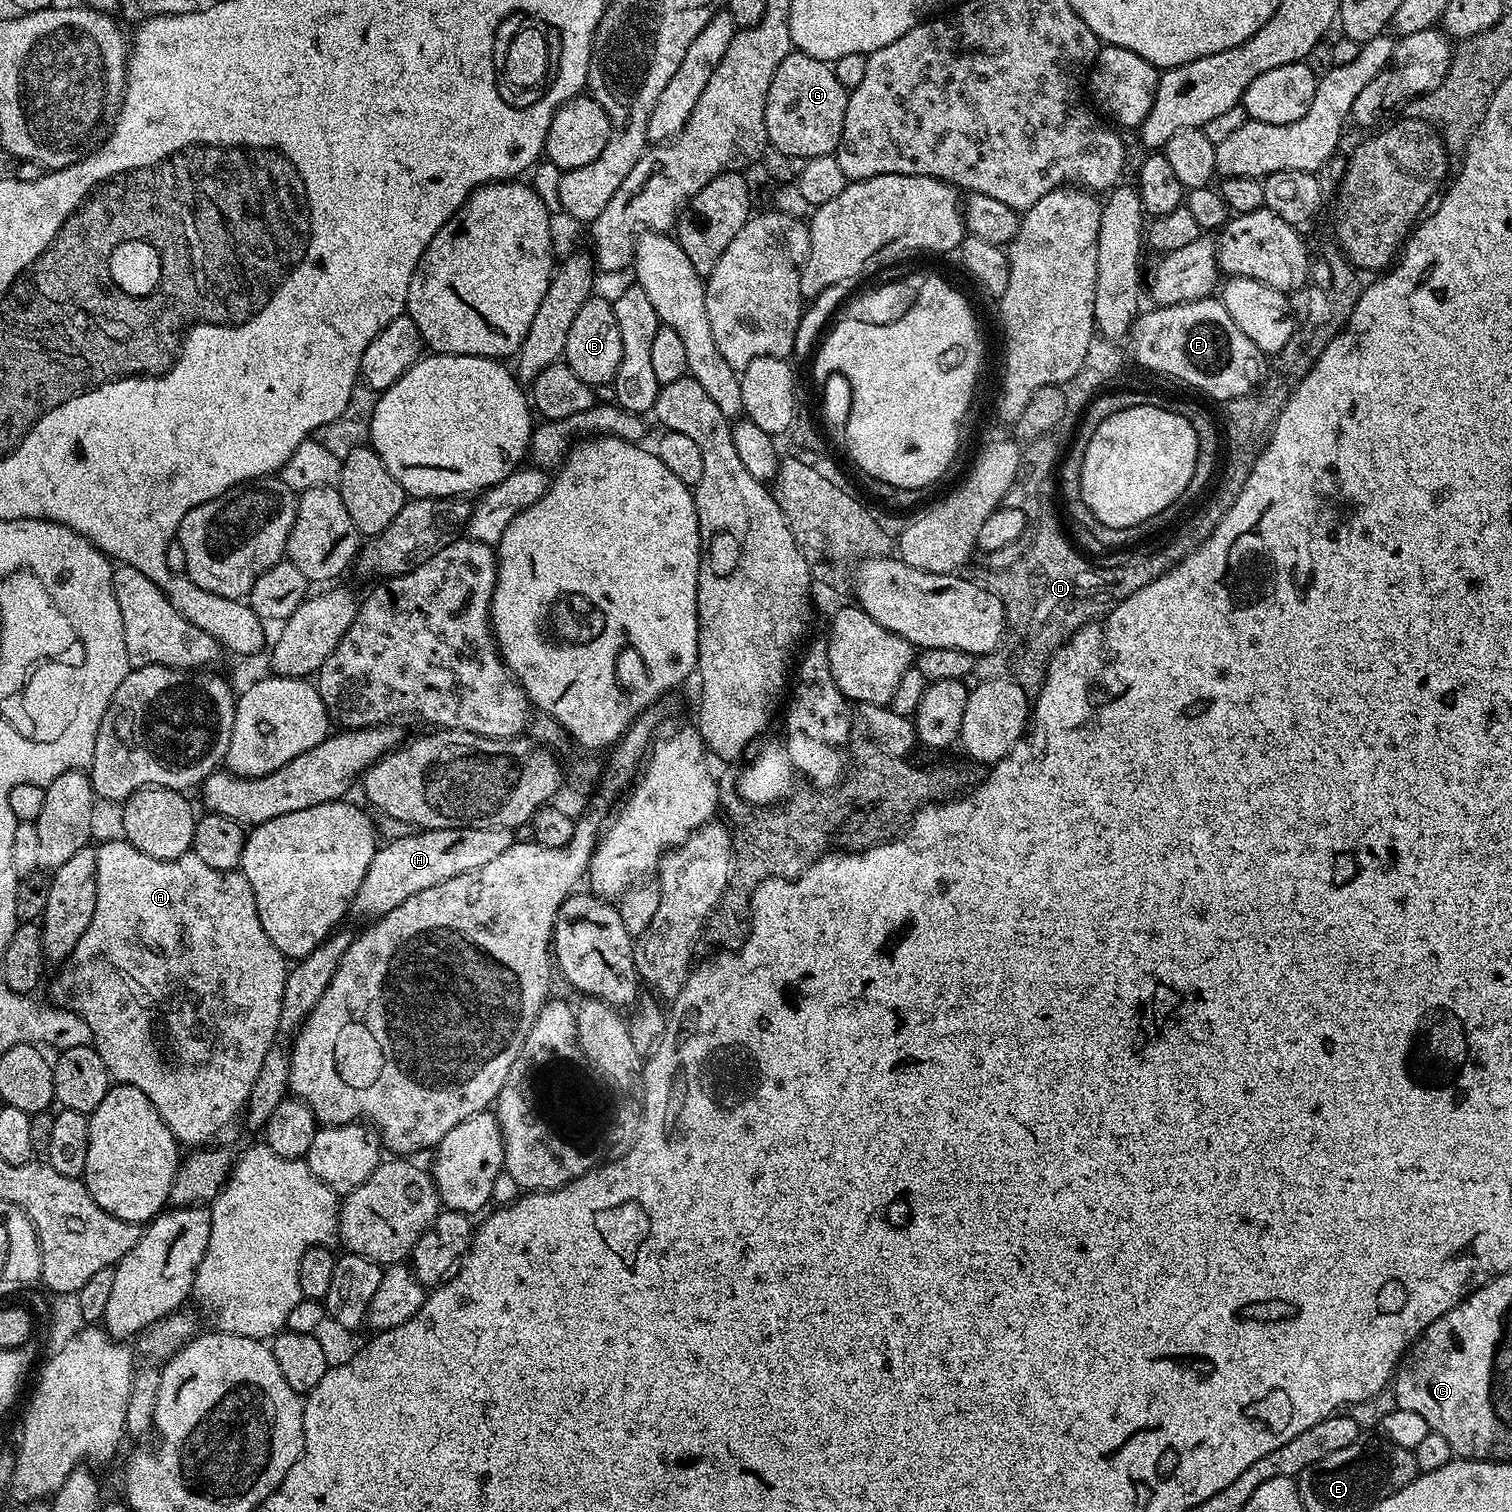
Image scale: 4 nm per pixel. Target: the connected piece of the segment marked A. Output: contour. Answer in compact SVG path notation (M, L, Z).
M123 838L117 840L108 840L104 845L96 848L96 909L94 910L94 918L90 918L90 926L86 926L86 934L82 934L82 938L78 938L78 946L74 946L74 950L69 954L67 960L64 961L59 969L60 977L52 984L52 1000L51 1003L61 1010L67 1010L78 1014L78 1018L82 1018L86 1022L86 1026L90 1026L92 1031L92 1039L94 1047L98 1055L102 1058L102 1062L106 1066L109 1077L113 1081L121 1084L129 1084L138 1090L142 1090L142 1094L146 1094L146 1098L150 1098L150 1102L154 1106L154 1110L158 1110L158 1114L162 1118L162 1122L166 1122L166 1126L172 1131L173 1136L181 1145L192 1144L188 1146L204 1146L212 1140L236 1115L245 1111L248 1099L250 1098L250 1090L254 1086L254 1078L258 1078L258 1070L262 1067L262 1058L266 1058L266 1050L270 1050L276 1043L276 1036L280 1032L280 1015L282 1014L282 990L286 986L286 978L288 977L289 965L286 963L286 957L280 953L278 946L274 946L274 942L270 942L270 938L266 938L266 930L262 930L262 922L258 918L258 906L254 902L254 890L250 886L250 882L239 870L231 872L219 872L214 870L214 866L206 866L206 862L202 862L202 858L198 858L190 850L186 854L182 854L173 860L159 860L158 858L150 858L150 854L142 854L142 850L135 848L130 841Z

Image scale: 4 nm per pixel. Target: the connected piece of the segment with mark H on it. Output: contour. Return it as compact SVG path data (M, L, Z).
M425 828L423 830L413 831L413 836L400 836L397 840L392 840L389 844L381 843L377 847L374 858L370 862L370 870L366 870L366 878L362 882L362 886L358 886L358 894L354 894L351 915L356 916L372 916L368 918L379 918L385 916L390 910L394 910L394 906L402 906L402 902L406 902L406 898L414 898L414 894L418 894L422 890L430 890L430 886L438 886L438 882L446 882L450 878L458 878L458 874L466 874L470 870L478 870L478 866L486 866L486 862L498 858L498 854L503 854L505 850L510 850L510 846L514 843L514 832L511 828Z

